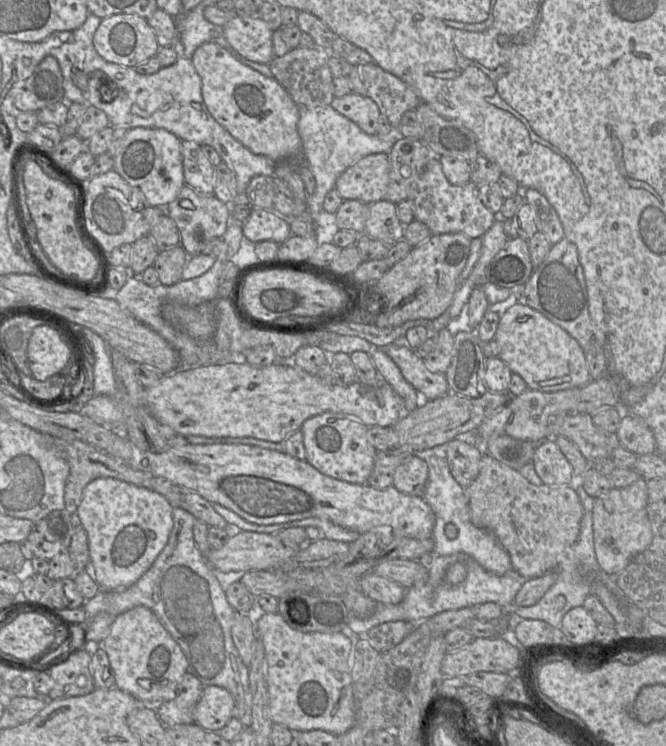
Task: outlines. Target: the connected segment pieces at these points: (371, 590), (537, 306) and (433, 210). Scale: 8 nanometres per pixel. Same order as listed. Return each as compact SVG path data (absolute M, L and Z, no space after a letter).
M368 572L359 579L360 588L363 593L385 605L396 605L400 603L406 593L406 589L400 584Z
M567 238L552 245L543 262L534 269L521 288L522 301L567 331L583 348L588 349L593 336L584 268L576 245Z
M439 157L429 160L408 198L413 204L415 219L426 224L432 235L461 232L470 239L481 238L498 216L482 203L478 186L474 183L460 186L450 184L443 173Z

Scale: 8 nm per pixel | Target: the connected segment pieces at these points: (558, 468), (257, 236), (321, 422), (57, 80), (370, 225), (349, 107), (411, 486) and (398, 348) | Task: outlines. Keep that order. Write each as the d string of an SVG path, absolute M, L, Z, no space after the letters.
M554 439L536 445L532 463L544 485L568 486L574 482L574 471Z
M252 208L242 223L242 231L244 237L253 244L261 241L281 244L292 235L287 220L261 208Z
M324 412L307 419L300 428L306 461L321 473L353 484L367 484L377 450L367 438L368 427L358 419L341 413Z
M46 56L15 97L18 111L36 112L44 107L64 101L63 76L57 60Z
M383 199L369 205L364 233L370 237L393 245L403 239L404 226L398 219L393 202Z
M350 93L343 97L334 97L331 106L369 135L377 134L380 111L377 104L369 97Z
M413 454L408 456L395 470L393 486L404 494L423 498L427 480L427 463L418 455Z
M393 343L382 349L396 363L405 380L414 387L422 400L434 400L448 393L446 375L430 372L423 358L418 356L413 349Z

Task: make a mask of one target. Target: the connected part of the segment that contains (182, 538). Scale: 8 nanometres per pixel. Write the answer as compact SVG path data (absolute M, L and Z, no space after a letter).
M173 507L172 516L173 528L168 541L150 568L132 585L115 590L101 589L95 596L86 600L84 603L86 619L91 620L101 611L117 616L135 606L148 607L180 645L187 659L187 672L195 676L204 687L219 686L228 690L234 698L232 717L238 719L243 726L249 727L252 724L253 706L248 679L249 667L242 662L231 636L235 610L229 604L225 591L216 579L215 571L196 546L193 537L193 525L196 518L180 507Z

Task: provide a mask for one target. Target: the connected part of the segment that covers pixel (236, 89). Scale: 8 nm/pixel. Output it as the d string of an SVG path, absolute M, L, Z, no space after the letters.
M213 42L199 46L191 62L201 78L202 97L212 117L254 154L265 156L273 163L298 160L298 172L307 196L311 196L316 181L302 159L302 142L297 130L299 107L282 85L274 77L266 77L242 64Z

